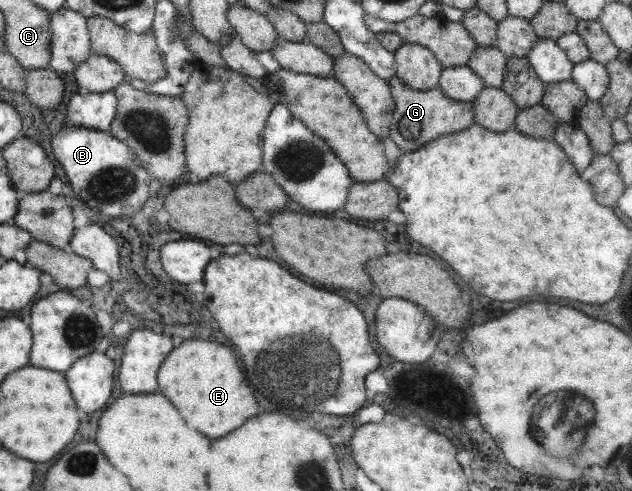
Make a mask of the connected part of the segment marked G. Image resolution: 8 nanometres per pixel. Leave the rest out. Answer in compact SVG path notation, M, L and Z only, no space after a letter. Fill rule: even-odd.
M395 76L390 77L386 82L395 105L388 137L395 142L401 153L411 152L441 134L455 133L474 123L471 102L449 99L439 87L417 91L406 86Z

